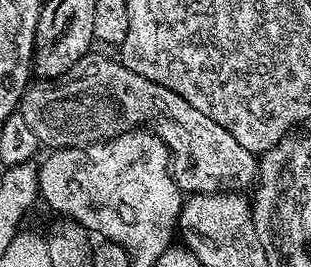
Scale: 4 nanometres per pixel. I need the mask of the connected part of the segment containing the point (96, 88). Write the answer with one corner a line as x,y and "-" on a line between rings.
88,54
82,56
73,65
67,73
60,76
58,80
50,82
35,82
28,87
23,94
23,99
19,101
17,112
24,116
26,125
29,130
37,136
40,145
46,146
48,149
58,150
60,148
77,148
80,147
81,140
79,140
79,132
96,132
97,135
103,136
99,138
114,138
120,132
130,132
138,129
140,126
150,126
155,135
161,138
161,142
167,147
167,152
171,156
170,173
171,177
175,179
175,184
179,191
184,194
194,194
197,192
222,192
224,190
247,190
247,187
256,183
259,174
259,161
256,153
245,150
245,146
241,146
241,142
237,142
237,138
233,138
233,134
229,134
229,130
225,130
221,126
217,126
217,122
213,122
213,118
209,118
209,114
201,114
201,110
197,110
197,106
189,106
189,102
185,102
185,98
181,98
181,94
177,94
173,90
169,90
165,86
161,86
157,82
149,82
149,78
141,78
141,74
133,74
133,70
129,70
118,59
110,60
107,56
95,56
96,54

